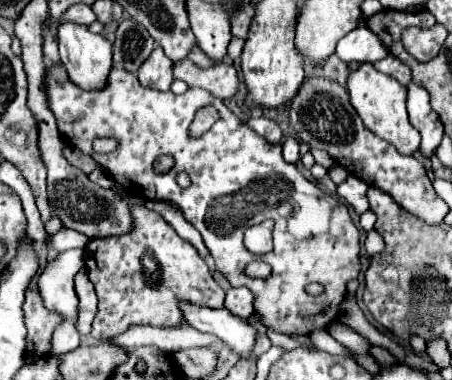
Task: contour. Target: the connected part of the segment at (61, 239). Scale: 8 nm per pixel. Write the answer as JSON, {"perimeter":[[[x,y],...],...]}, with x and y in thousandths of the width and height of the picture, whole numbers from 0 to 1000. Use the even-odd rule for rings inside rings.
{"perimeter":[[[135,600],[131,611],[108,616],[104,626],[108,626],[113,647],[122,658],[131,658],[131,663],[153,658],[153,653],[184,653],[192,642],[192,632],[197,632],[188,616],[175,616],[175,611],[153,605],[153,600]]]}

